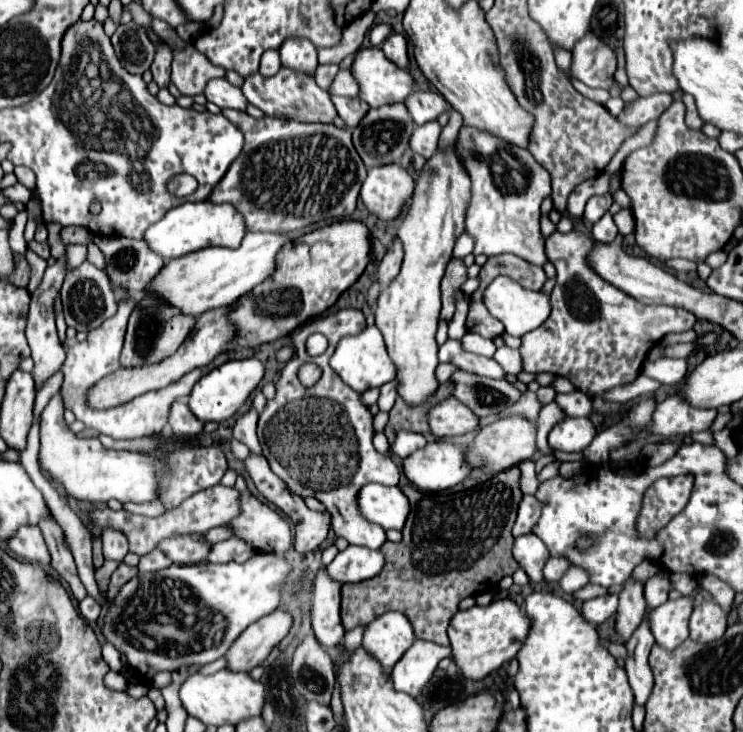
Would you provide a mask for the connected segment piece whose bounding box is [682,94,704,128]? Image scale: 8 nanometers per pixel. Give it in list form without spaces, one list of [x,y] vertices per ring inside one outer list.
[[[684,94],[682,102],[686,104],[686,124],[690,128],[702,128],[704,126],[704,120],[700,118],[698,110],[696,110],[696,104],[694,104],[694,98],[690,98],[690,94]]]

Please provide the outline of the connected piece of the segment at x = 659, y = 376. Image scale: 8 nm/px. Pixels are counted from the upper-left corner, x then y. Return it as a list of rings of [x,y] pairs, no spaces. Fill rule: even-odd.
[[[660,358],[642,366],[642,374],[658,380],[664,386],[680,384],[686,378],[688,362],[684,358]]]

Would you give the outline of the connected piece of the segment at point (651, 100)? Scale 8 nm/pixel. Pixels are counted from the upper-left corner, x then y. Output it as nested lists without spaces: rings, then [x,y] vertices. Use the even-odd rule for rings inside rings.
[[[652,94],[652,96],[640,96],[632,102],[628,102],[622,110],[622,114],[618,116],[622,122],[626,122],[628,126],[644,126],[650,120],[660,118],[660,114],[672,104],[672,96],[670,94]]]

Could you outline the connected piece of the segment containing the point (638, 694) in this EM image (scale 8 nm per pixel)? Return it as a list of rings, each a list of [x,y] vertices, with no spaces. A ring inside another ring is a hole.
[[[644,620],[642,626],[638,626],[638,630],[632,634],[630,642],[626,642],[628,656],[624,658],[624,670],[628,674],[628,682],[634,692],[634,704],[638,706],[646,704],[646,700],[652,694],[652,686],[654,686],[652,670],[648,664],[652,646],[654,646],[654,638]]]

